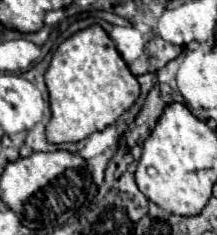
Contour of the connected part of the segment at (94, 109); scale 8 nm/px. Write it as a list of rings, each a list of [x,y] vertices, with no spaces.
[[[100,25],[86,27],[68,37],[54,53],[44,77],[52,109],[52,119],[46,127],[50,143],[82,141],[94,131],[102,131],[114,123],[124,109],[132,107],[140,95],[136,77],[130,73],[114,41]]]

